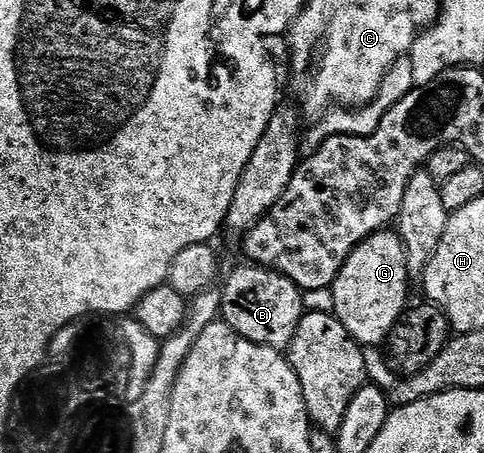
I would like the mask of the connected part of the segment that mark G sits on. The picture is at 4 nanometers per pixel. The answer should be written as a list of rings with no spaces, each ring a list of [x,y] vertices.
[[[397,230],[377,231],[350,254],[348,261],[344,261],[332,288],[333,314],[363,348],[370,349],[373,343],[385,344],[390,331],[407,310],[410,282],[412,276],[408,269],[408,257]]]

